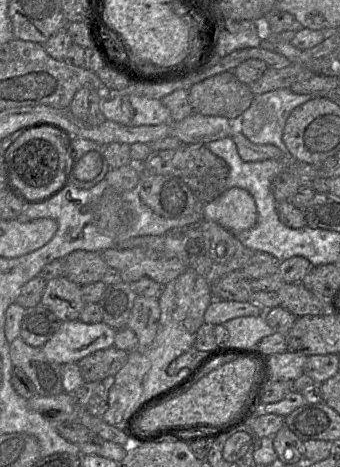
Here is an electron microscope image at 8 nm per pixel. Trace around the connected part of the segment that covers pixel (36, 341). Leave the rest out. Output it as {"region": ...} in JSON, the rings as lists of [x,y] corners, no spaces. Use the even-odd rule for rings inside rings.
{"region":[[[39,304],[25,309],[19,337],[29,346],[41,348],[58,331],[61,324],[51,311]]]}

